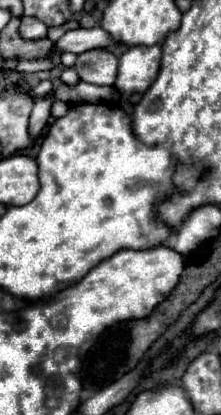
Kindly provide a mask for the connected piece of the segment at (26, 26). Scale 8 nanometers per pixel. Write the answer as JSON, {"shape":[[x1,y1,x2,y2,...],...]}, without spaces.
{"shape":[[22,17,18,33,22,39,42,39,46,37,46,25,36,21,36,17]]}

